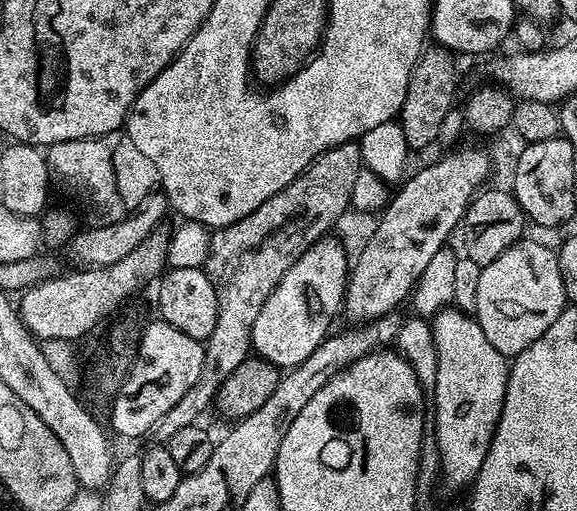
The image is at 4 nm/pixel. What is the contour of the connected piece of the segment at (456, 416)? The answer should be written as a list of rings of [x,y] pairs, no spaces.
[[[457,307],[440,309],[432,318],[435,355],[438,356],[438,371],[435,374],[434,387],[431,390],[431,433],[436,438],[438,455],[441,456],[440,480],[449,489],[461,489],[472,486],[479,475],[479,467],[483,467],[483,459],[487,459],[487,451],[491,447],[491,439],[495,435],[495,427],[499,423],[499,415],[503,411],[505,392],[509,382],[510,362],[483,335],[483,327],[479,327],[476,316],[460,313]]]

